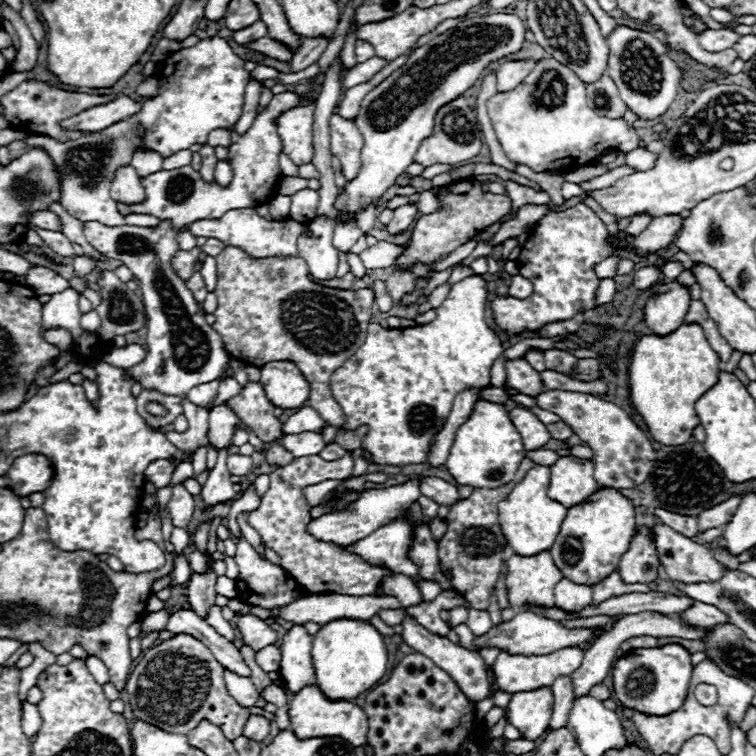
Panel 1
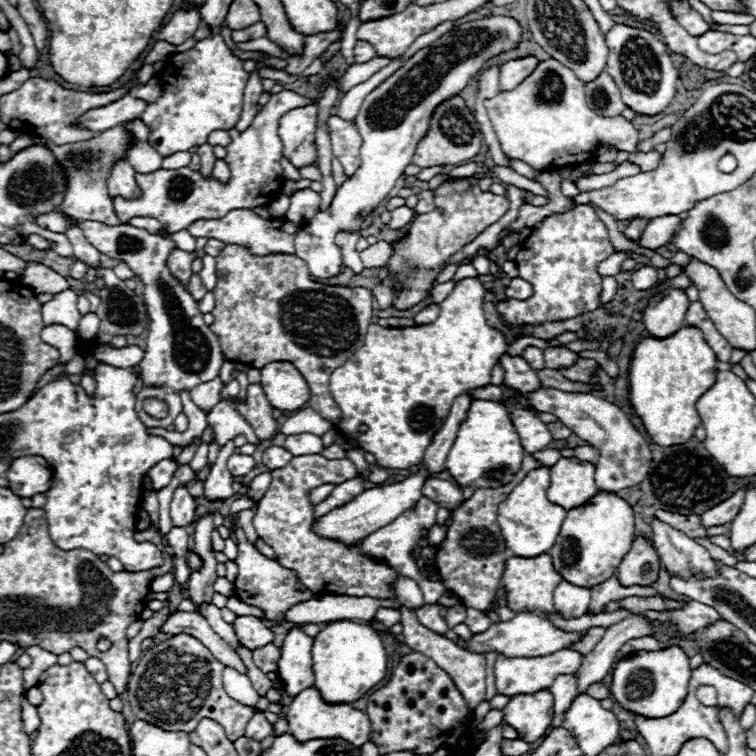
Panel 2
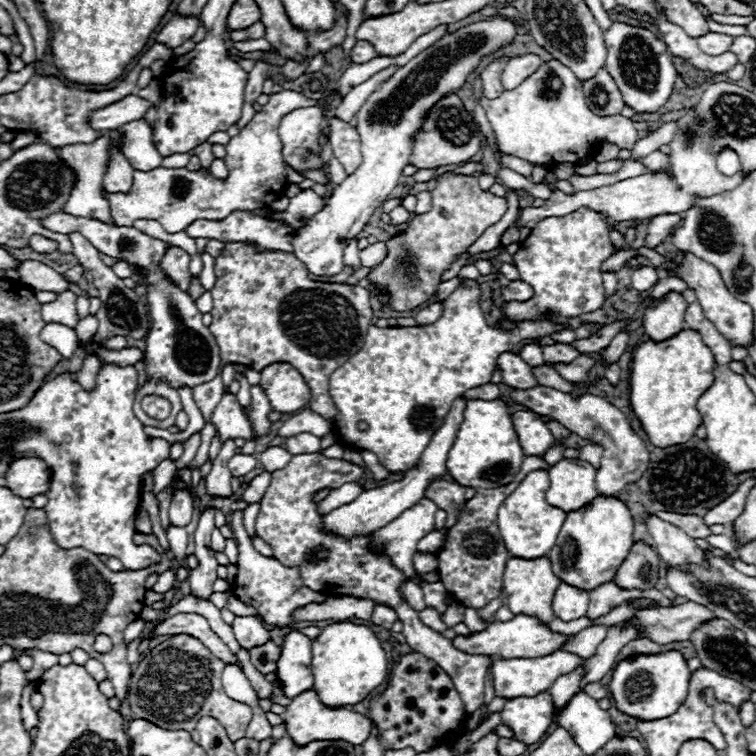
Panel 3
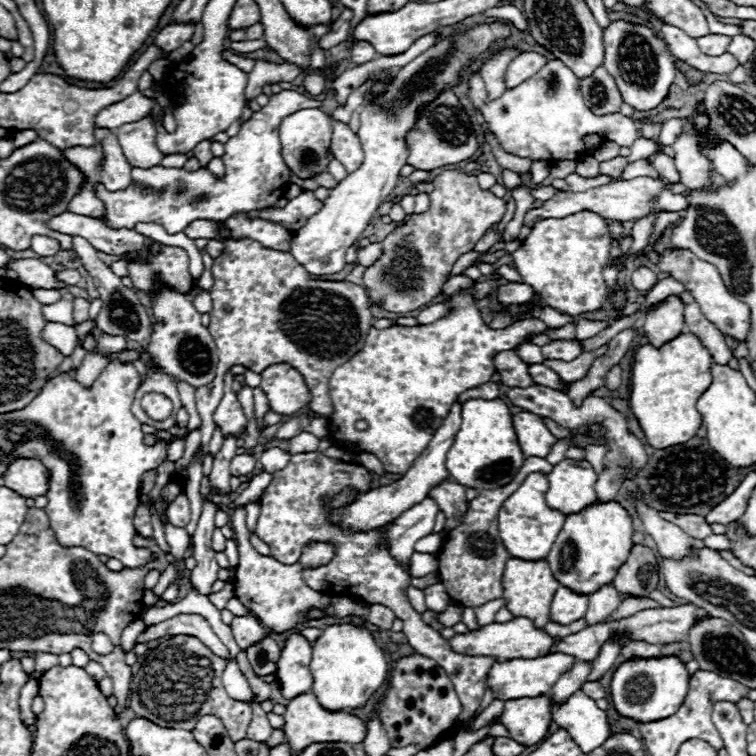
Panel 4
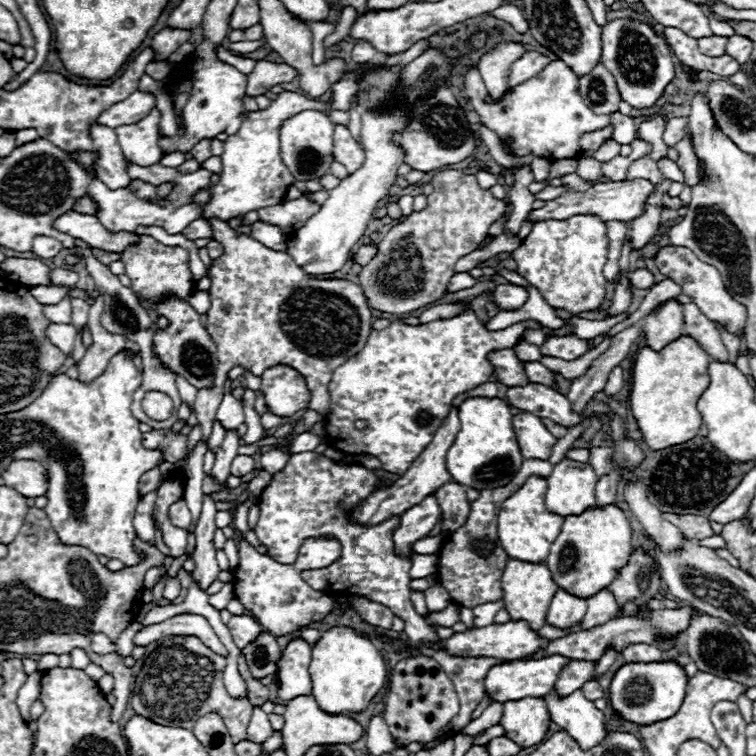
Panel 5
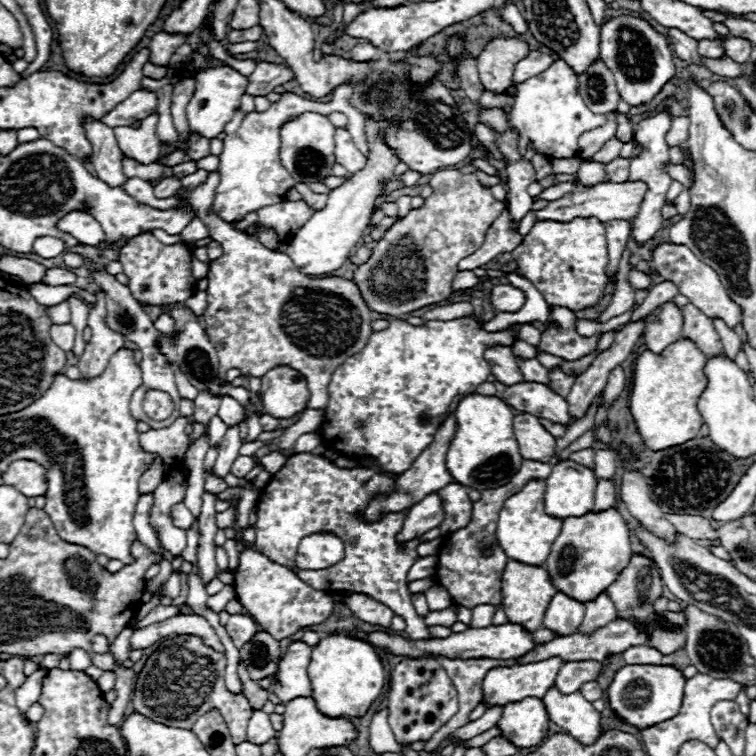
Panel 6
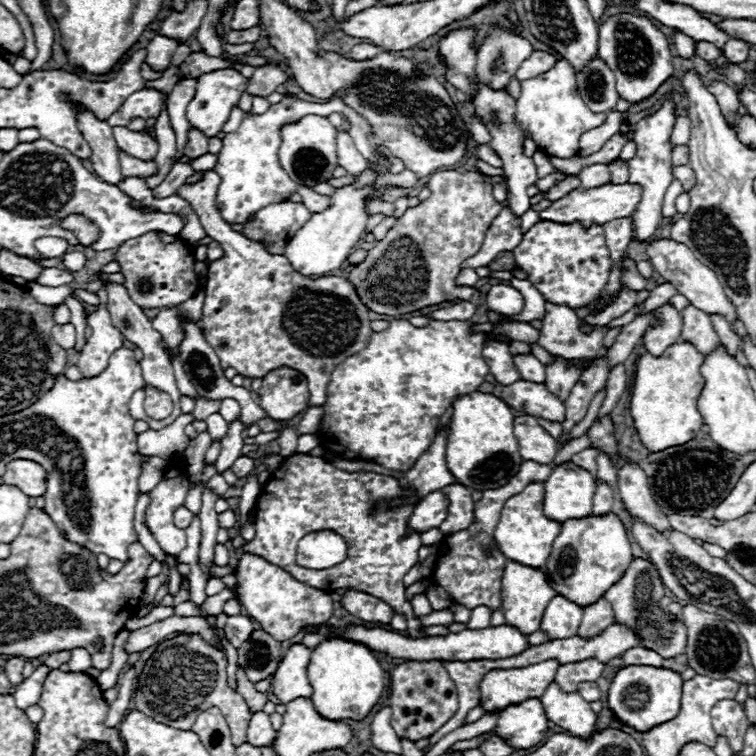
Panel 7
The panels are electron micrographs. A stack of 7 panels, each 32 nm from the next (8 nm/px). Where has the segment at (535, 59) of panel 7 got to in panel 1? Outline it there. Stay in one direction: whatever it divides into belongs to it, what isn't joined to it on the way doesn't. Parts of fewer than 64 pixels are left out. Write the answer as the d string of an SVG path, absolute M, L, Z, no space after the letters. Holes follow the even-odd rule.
M518 60L518 62L504 62L496 70L496 88L498 92L508 92L516 88L532 70L534 60Z

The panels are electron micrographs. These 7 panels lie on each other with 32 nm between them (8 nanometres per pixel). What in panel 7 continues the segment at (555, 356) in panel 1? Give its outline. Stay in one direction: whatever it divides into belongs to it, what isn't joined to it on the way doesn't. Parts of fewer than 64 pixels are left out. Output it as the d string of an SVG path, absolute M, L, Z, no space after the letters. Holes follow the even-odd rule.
M546 302L546 318L542 320L538 342L554 356L562 356L566 360L580 360L588 356L596 358L604 352L604 334L604 328L596 328L592 334L582 334L576 310Z

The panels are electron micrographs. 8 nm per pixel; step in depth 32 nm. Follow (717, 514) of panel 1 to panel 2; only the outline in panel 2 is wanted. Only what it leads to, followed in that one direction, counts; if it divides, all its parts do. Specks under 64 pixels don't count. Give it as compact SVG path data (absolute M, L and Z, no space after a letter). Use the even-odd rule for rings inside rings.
M738 490L734 496L730 496L728 500L720 502L718 506L706 510L702 516L700 516L700 522L704 528L712 528L712 526L722 526L722 524L728 524L740 510L740 504L744 500L744 494L746 490Z

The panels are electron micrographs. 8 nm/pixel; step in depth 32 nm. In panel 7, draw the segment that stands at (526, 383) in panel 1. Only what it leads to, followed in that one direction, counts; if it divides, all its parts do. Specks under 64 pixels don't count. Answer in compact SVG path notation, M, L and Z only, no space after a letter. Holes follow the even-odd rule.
M492 342L492 344L486 344L484 346L484 360L488 362L490 366L490 374L500 382L500 384L512 384L512 382L518 382L522 380L516 364L514 364L514 358L508 350L508 346L504 346L502 342Z

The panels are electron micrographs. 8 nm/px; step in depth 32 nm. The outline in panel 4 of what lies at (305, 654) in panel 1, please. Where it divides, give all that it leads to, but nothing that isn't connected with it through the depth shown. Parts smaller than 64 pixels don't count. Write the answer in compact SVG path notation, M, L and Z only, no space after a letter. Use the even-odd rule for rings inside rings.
M290 634L282 656L278 660L276 678L280 682L282 696L292 700L304 692L312 690L312 674L310 674L310 660L312 660L312 644L302 634Z

